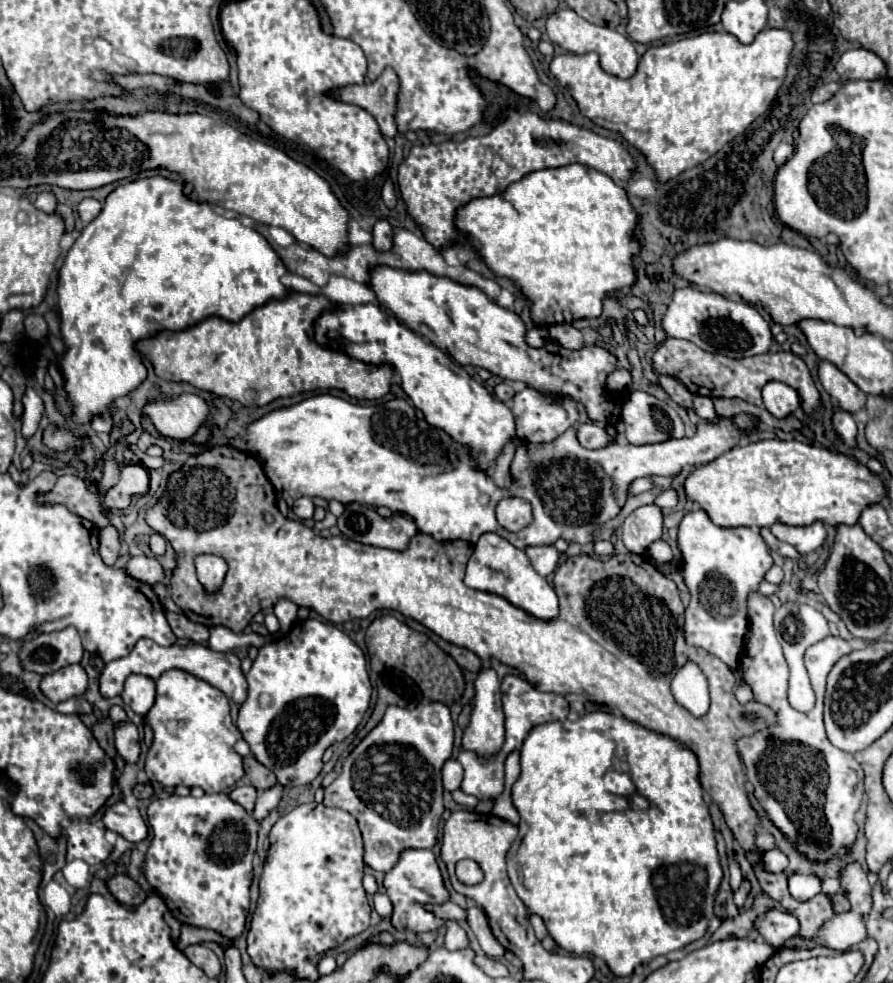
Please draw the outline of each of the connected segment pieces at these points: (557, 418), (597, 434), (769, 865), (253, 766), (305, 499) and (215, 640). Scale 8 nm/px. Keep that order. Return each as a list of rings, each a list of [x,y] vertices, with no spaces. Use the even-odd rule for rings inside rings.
[[[530,386],[512,398],[510,410],[516,420],[516,434],[526,442],[552,442],[574,424],[568,418],[562,398]]]
[[[578,424],[576,436],[584,448],[604,448],[606,444],[612,442],[604,428],[598,428],[596,424]]]
[[[768,850],[760,858],[760,868],[764,872],[776,874],[776,872],[782,872],[786,866],[788,866],[788,858],[782,852],[778,852],[778,850]]]
[[[248,754],[244,758],[244,770],[248,780],[252,782],[252,786],[256,786],[256,790],[268,790],[268,786],[276,784],[276,776],[272,774],[272,770],[268,770],[264,764],[260,764],[252,754]]]
[[[302,496],[302,498],[294,500],[292,510],[294,510],[294,514],[296,514],[298,518],[302,518],[302,520],[312,518],[312,514],[314,514],[314,504],[312,504],[312,498],[310,498],[310,496]]]
[[[212,626],[208,646],[216,652],[228,652],[234,650],[234,648],[240,648],[240,646],[258,646],[260,648],[262,644],[268,644],[272,640],[274,640],[274,636],[264,638],[264,636],[258,636],[254,632],[236,634],[226,626]]]

